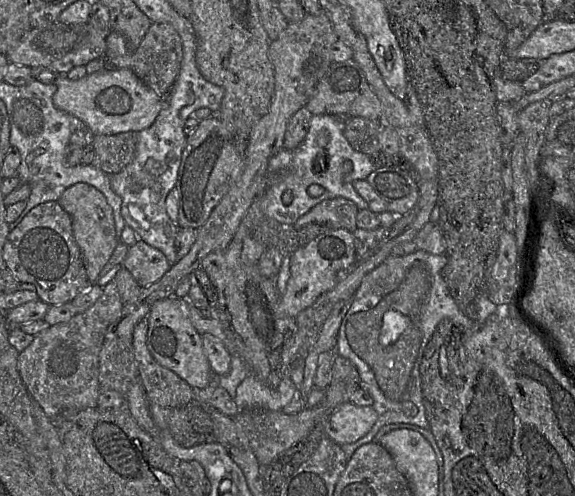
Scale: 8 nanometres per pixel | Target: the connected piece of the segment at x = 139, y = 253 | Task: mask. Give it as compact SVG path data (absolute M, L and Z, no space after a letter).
M141 239L129 246L122 265L141 287L157 282L171 266L160 250Z

